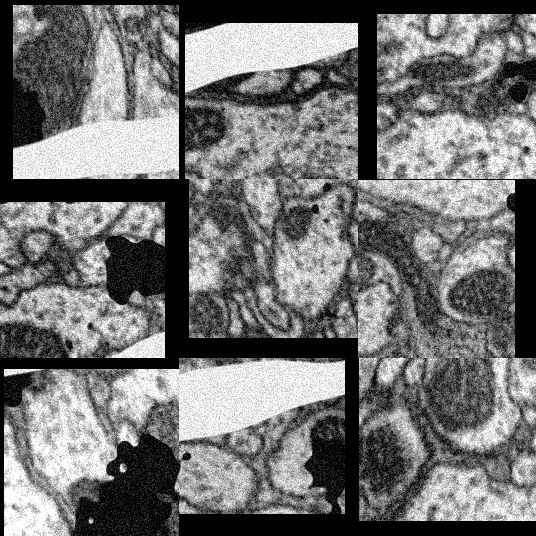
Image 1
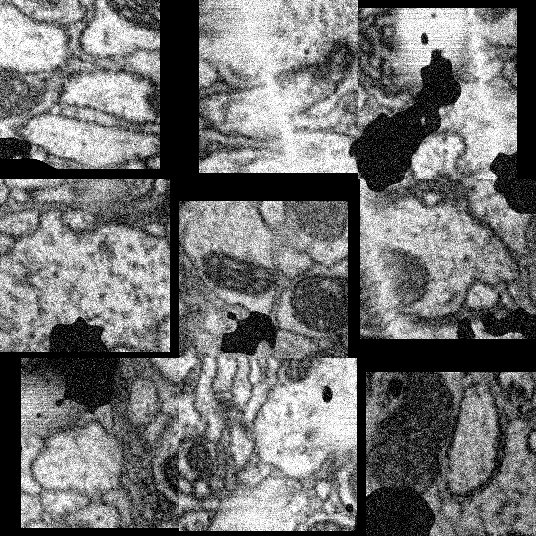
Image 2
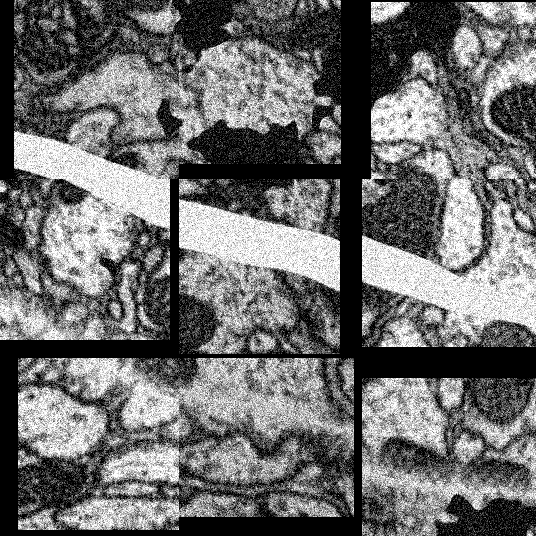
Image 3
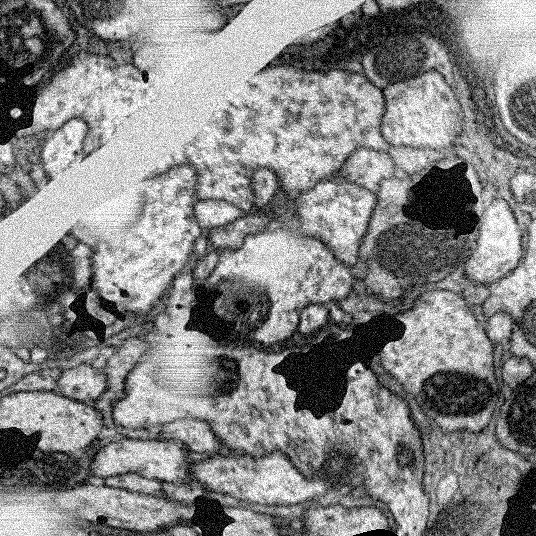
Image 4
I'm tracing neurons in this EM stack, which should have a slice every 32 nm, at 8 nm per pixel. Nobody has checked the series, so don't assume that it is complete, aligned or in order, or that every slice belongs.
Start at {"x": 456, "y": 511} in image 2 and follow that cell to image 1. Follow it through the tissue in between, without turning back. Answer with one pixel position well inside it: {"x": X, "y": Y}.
{"x": 100, "y": 388}

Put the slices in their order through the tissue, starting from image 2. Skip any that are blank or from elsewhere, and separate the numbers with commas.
2, 3, 4, 1

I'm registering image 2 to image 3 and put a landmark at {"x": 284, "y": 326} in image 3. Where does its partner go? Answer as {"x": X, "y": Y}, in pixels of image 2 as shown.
{"x": 504, "y": 280}

